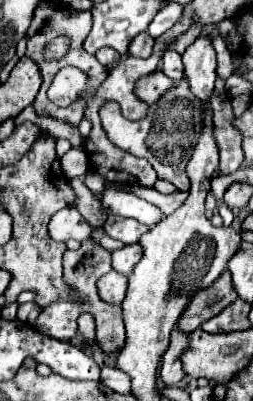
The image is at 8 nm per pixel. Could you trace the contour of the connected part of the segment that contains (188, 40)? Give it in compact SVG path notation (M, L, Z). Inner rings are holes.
M196 22L195 25L191 27L191 31L189 31L185 37L179 37L179 39L177 39L177 41L175 41L175 43L173 43L169 49L177 51L177 53L185 53L185 49L187 49L187 47L189 47L189 45L191 45L191 43L193 43L197 37L199 37L201 30L202 26Z

